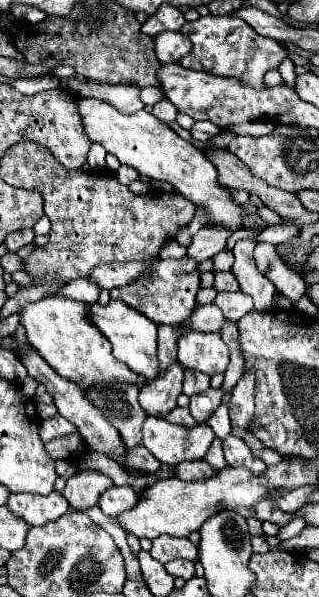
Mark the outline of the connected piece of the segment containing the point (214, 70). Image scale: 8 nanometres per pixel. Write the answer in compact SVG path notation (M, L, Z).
M199 17L193 23L185 23L181 27L181 33L193 43L191 53L181 59L183 67L189 67L193 71L207 71L219 77L235 77L243 85L255 89L267 89L265 73L271 69L279 69L283 59L289 57L283 43L255 33L255 29L239 17Z

